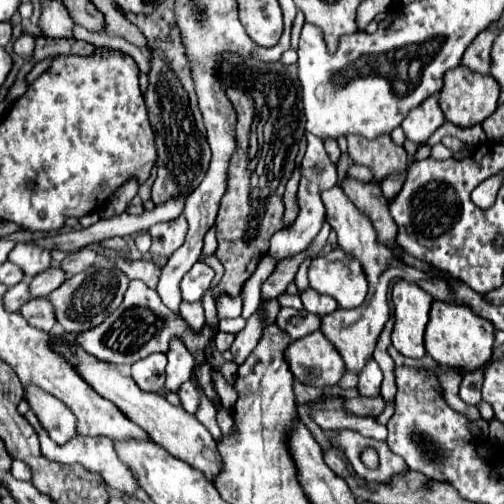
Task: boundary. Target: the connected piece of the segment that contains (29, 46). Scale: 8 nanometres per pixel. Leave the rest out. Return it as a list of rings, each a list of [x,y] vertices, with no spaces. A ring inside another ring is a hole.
[[[22,34],[20,38],[14,40],[12,50],[14,50],[20,58],[28,60],[28,58],[32,56],[32,52],[34,52],[34,36],[30,36],[30,34]]]

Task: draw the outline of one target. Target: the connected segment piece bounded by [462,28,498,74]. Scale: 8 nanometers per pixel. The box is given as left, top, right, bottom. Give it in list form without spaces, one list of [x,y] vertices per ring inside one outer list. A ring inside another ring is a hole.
[[[482,30],[466,48],[464,58],[462,58],[462,66],[466,66],[472,72],[478,74],[488,74],[490,70],[490,48],[494,38],[498,36],[498,30]]]

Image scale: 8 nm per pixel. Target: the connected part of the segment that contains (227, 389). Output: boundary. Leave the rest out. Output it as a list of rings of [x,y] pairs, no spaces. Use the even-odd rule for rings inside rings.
[[[212,370],[212,380],[214,380],[218,396],[222,398],[222,406],[232,412],[232,408],[236,404],[236,390],[224,382],[224,378],[222,378],[222,374],[218,370]]]

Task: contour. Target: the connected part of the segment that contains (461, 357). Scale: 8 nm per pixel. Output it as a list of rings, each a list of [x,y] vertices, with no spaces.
[[[434,300],[430,310],[430,322],[426,326],[424,344],[426,344],[428,356],[436,360],[442,368],[476,370],[476,368],[482,368],[492,358],[494,326],[486,318],[474,314],[468,306]]]

